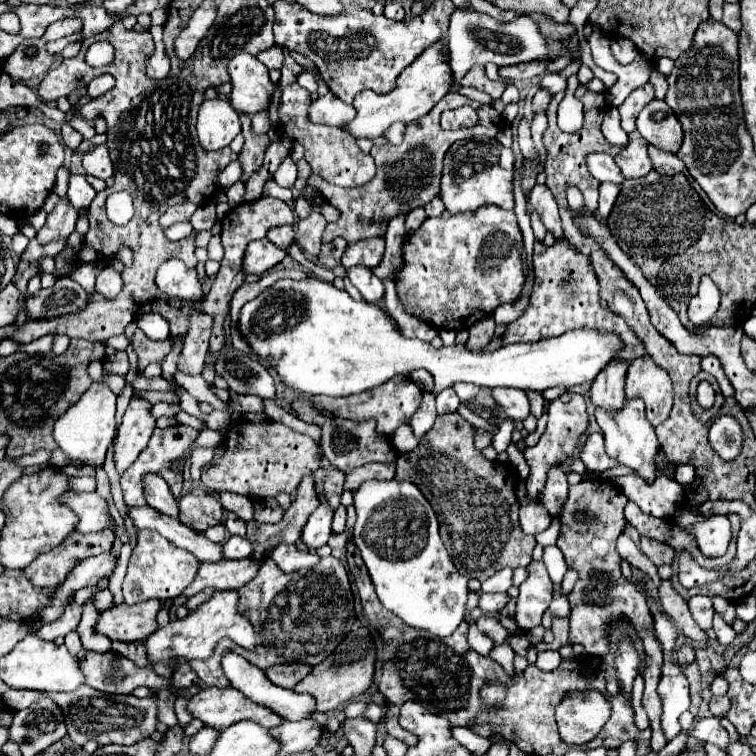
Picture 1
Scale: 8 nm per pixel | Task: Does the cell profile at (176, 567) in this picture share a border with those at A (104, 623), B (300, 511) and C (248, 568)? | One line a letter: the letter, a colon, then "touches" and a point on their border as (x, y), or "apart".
A: touches (144, 600)
B: apart
C: touches (197, 570)

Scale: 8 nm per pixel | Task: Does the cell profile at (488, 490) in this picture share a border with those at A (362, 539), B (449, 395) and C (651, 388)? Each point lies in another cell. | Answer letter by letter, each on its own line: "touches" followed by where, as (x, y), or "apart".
A: touches (437, 522)
B: touches (447, 413)
C: apart

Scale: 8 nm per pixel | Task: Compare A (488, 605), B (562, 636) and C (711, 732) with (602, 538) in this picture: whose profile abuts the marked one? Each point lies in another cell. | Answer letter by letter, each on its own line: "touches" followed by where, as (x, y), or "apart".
A: apart
B: touches (568, 632)
C: apart

